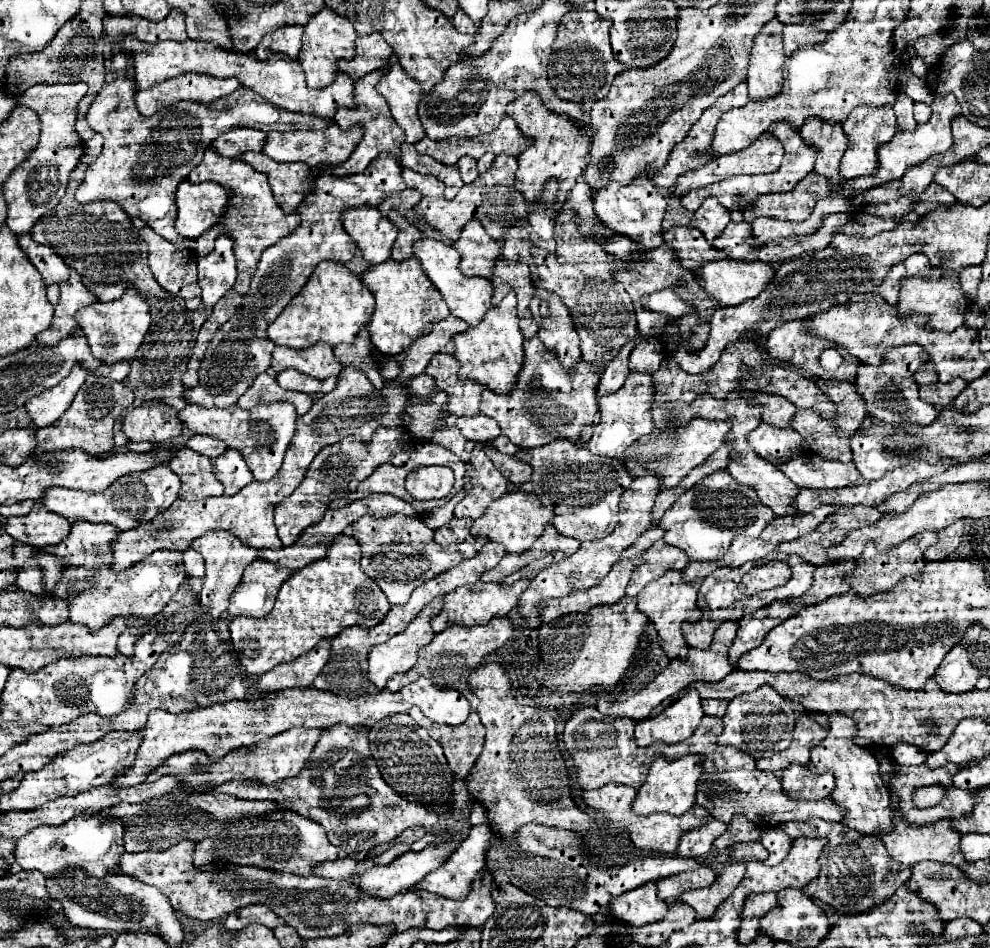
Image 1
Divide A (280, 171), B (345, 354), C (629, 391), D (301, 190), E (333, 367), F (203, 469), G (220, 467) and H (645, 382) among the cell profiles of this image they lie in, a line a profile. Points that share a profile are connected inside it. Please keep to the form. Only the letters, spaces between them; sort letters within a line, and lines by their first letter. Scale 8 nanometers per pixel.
A D
B
C H
E
F
G

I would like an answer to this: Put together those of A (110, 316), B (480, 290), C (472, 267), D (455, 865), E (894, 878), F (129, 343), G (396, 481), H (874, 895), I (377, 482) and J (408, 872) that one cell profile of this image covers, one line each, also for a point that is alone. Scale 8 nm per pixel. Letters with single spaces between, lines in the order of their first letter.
A F
B
C
D
E H
G I
J

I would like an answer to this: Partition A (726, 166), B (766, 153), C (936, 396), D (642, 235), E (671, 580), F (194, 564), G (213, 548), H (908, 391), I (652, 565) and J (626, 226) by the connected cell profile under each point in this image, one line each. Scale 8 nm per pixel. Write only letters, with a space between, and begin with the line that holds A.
A B
C
D J
E
F
G
H
I

